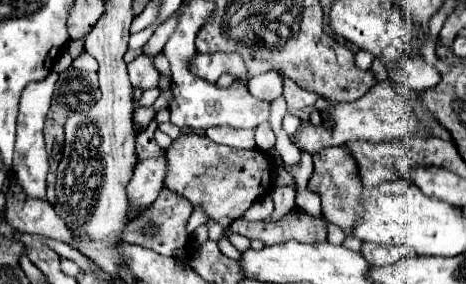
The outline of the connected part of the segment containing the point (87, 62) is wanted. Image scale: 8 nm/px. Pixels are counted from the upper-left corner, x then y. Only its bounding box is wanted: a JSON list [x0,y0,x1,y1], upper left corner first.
[71,53,99,72]

